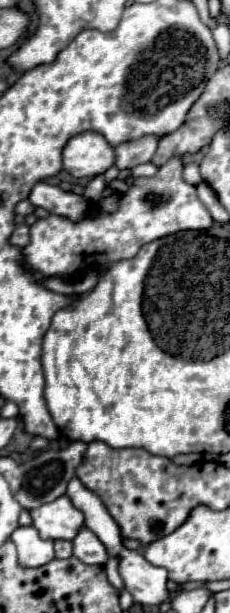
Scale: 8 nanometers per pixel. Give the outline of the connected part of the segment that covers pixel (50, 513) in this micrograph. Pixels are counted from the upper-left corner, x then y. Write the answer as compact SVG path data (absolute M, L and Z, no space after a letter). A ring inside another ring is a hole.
M62 495L42 507L30 511L32 527L42 539L66 539L72 541L78 529L84 525L84 515L78 511L68 495Z

